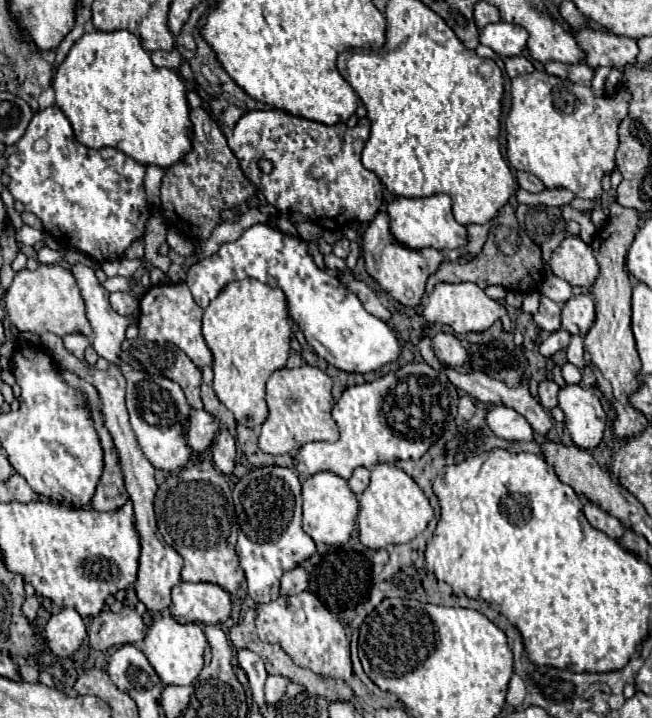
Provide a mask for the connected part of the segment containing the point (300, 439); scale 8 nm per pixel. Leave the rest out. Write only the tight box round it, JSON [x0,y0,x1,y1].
[258,365,338,455]

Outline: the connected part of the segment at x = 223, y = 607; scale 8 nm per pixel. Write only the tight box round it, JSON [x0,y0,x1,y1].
[172,583,232,625]

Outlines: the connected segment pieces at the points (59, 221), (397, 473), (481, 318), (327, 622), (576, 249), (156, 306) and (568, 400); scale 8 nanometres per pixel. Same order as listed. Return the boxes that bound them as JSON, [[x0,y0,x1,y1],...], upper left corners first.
[[4,105,150,263],[358,463,434,549],[424,283,512,333],[256,591,352,679],[550,237,598,287],[140,283,212,367],[558,385,606,449]]

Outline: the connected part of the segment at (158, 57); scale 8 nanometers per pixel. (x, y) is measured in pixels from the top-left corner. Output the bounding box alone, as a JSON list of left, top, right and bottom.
[150,49,182,69]

